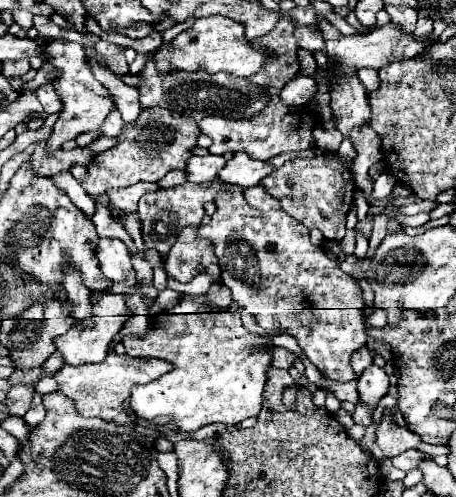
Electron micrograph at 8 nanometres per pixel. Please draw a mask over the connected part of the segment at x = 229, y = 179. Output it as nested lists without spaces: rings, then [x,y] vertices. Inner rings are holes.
[[[236,153],[228,163],[226,167],[218,173],[218,177],[226,183],[232,183],[232,185],[240,185],[244,189],[248,187],[254,187],[260,183],[262,177],[270,175],[274,171],[274,167],[270,167],[268,163],[264,161],[254,161],[250,159],[246,153]]]

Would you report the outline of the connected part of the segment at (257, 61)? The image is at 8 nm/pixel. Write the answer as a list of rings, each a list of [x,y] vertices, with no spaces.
[[[204,17],[194,23],[194,27],[182,31],[172,43],[164,43],[154,53],[154,65],[158,73],[174,73],[174,71],[206,71],[206,73],[230,73],[234,77],[250,77],[254,75],[264,63],[268,55],[258,51],[250,45],[244,37],[244,27],[238,21],[230,21],[228,17]]]

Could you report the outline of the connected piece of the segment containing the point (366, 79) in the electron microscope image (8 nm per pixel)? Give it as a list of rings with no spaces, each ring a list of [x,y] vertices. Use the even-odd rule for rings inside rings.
[[[358,69],[358,77],[364,83],[366,91],[374,91],[380,85],[380,77],[378,77],[376,69]]]

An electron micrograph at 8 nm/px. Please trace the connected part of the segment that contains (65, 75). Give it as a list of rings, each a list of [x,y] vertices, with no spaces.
[[[52,43],[46,47],[48,55],[42,57],[44,61],[52,63],[54,67],[58,67],[58,71],[62,73],[62,77],[58,81],[54,81],[54,87],[64,103],[62,113],[58,115],[58,121],[52,129],[52,135],[48,139],[48,149],[60,149],[62,143],[74,139],[76,135],[88,133],[98,129],[104,119],[110,115],[110,111],[114,111],[114,99],[110,97],[110,91],[104,85],[98,85],[98,81],[94,81],[94,75],[90,73],[90,67],[86,63],[86,53],[82,49],[82,45],[76,43]]]

